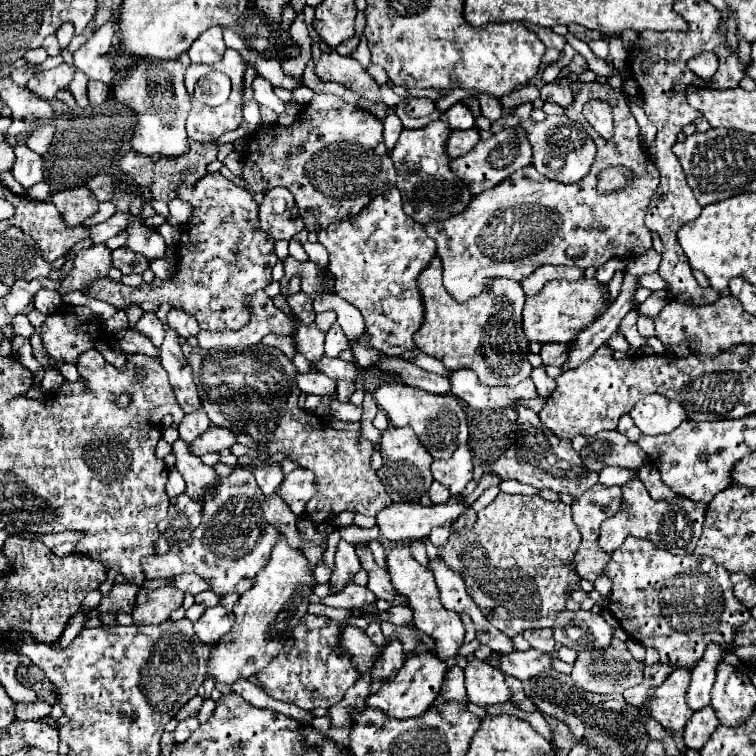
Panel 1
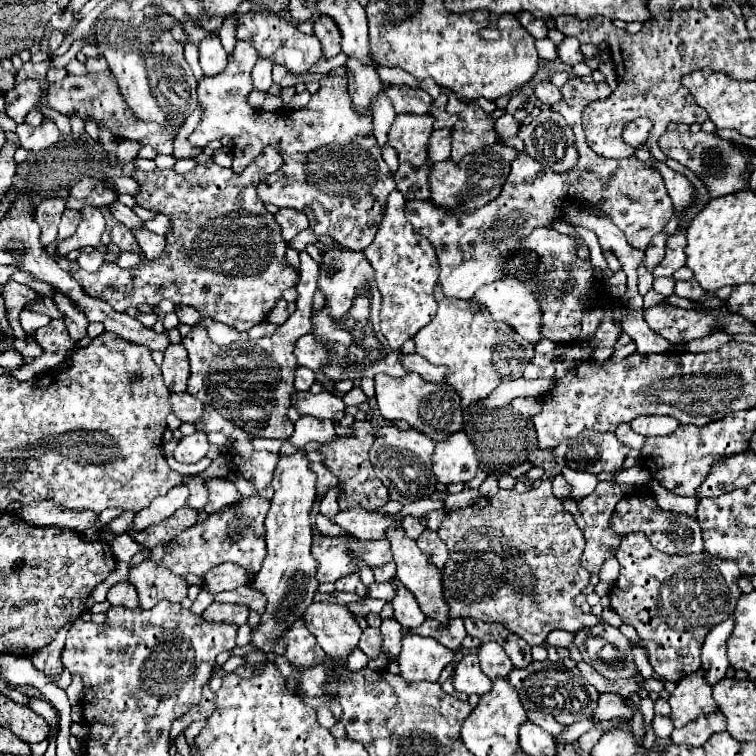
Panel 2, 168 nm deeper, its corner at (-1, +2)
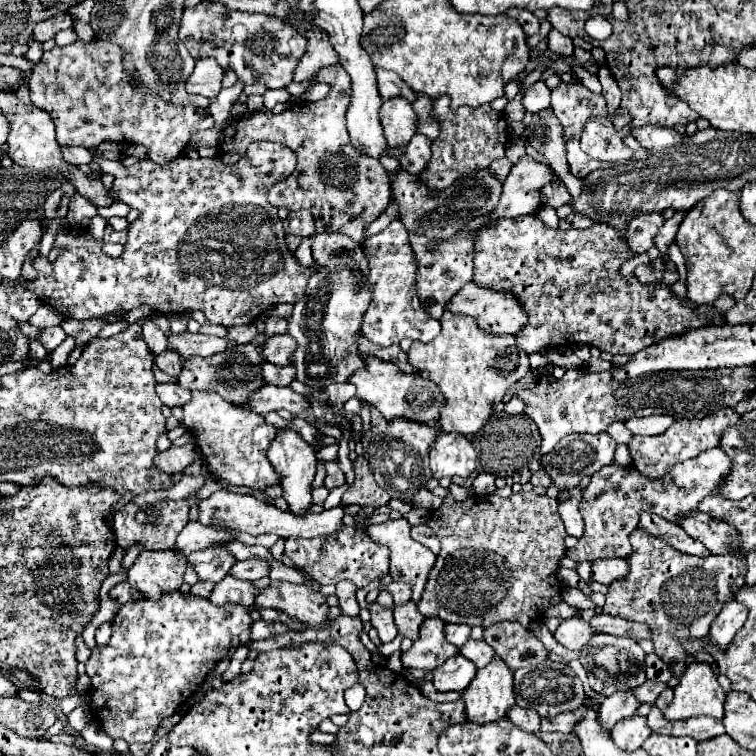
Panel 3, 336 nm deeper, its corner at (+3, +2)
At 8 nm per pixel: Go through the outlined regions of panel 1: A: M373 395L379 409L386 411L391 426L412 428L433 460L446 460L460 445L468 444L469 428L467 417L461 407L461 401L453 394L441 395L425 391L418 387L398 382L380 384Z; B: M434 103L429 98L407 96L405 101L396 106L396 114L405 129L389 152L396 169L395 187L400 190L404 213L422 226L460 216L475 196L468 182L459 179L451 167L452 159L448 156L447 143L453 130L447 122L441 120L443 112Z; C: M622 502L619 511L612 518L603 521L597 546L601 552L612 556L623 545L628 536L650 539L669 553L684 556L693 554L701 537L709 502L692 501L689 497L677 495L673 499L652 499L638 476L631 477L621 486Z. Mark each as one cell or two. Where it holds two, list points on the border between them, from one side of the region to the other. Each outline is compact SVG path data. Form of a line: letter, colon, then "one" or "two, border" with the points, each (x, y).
A: one
B: two, border (440, 119), (437, 118), (421, 127), (405, 129)
C: one

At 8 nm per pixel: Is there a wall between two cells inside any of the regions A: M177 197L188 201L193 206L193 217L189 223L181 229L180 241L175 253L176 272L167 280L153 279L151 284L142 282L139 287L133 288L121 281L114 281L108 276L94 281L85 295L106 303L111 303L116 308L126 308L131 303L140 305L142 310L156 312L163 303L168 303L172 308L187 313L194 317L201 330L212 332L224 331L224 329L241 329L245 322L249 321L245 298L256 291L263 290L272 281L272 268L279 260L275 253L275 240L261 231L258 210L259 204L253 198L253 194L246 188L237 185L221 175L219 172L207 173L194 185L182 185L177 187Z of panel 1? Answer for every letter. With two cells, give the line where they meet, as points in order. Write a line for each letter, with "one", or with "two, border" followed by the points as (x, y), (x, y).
A: one

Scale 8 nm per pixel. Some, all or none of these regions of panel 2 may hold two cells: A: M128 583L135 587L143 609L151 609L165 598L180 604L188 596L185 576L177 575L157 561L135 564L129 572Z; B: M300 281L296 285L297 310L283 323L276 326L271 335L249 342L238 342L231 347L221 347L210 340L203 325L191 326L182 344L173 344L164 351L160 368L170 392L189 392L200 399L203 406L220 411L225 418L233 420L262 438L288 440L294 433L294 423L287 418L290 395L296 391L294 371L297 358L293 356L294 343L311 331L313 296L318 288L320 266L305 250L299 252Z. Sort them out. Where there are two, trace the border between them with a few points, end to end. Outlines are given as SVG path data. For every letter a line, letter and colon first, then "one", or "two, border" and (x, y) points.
A: one
B: two, border (182, 343), (189, 361), (186, 391)

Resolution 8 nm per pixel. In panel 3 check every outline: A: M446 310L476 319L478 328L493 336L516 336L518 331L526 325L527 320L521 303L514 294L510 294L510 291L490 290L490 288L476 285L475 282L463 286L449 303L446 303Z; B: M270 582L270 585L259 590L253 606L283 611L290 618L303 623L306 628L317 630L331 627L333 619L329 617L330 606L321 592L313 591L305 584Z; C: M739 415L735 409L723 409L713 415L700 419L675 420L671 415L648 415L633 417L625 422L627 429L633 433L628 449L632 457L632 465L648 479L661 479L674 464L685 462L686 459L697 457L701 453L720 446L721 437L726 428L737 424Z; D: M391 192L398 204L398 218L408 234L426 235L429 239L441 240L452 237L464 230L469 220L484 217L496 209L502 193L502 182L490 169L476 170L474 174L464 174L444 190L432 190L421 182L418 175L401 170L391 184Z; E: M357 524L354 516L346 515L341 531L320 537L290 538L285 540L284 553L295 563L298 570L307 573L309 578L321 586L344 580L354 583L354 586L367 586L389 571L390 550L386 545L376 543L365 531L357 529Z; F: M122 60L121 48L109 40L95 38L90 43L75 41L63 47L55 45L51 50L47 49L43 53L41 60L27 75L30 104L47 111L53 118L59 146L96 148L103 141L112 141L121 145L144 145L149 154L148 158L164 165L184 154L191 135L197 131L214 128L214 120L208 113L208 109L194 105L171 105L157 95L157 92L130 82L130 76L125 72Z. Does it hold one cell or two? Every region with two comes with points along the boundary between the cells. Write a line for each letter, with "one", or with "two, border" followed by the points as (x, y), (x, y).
A: one
B: one
C: two, border (676, 420), (659, 434), (636, 434), (634, 436)
D: one
E: one
F: one

